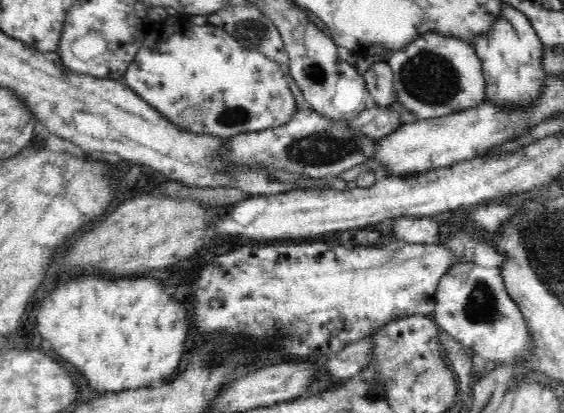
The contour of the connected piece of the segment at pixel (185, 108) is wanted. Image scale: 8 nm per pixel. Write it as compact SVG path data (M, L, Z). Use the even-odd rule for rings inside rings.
M211 23L207 25L159 24L152 37L148 37L129 64L124 75L126 85L137 95L152 105L161 115L175 124L179 129L195 134L229 139L241 133L265 131L273 127L281 127L293 119L297 111L297 101L287 84L287 79L279 64L269 59L264 53L245 48L224 29ZM273 97L283 97L285 103L281 111L269 111L269 103ZM205 109L207 115L203 121L195 119L195 113Z

